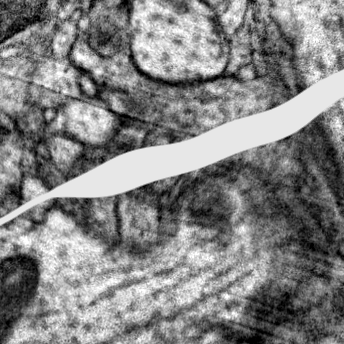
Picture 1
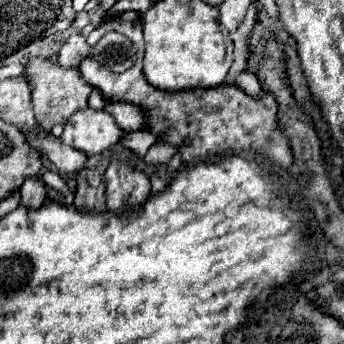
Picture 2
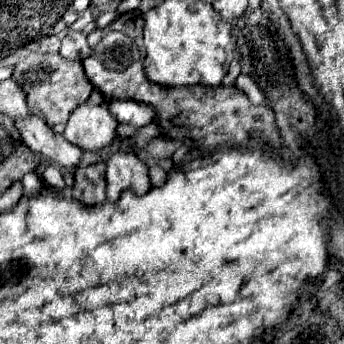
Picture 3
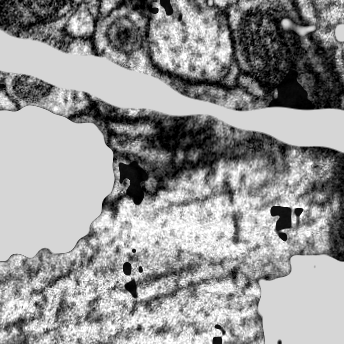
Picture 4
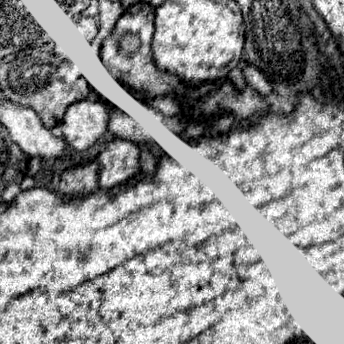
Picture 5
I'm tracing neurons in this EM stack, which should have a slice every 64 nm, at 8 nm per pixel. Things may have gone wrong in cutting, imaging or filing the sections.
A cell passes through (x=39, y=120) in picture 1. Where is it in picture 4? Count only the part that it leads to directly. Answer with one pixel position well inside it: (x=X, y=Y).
(x=0, y=104)

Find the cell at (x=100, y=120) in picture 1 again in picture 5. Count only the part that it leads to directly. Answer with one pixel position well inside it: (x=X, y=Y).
(x=85, y=123)

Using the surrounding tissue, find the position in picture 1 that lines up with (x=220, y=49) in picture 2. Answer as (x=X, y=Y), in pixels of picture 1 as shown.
(x=217, y=48)

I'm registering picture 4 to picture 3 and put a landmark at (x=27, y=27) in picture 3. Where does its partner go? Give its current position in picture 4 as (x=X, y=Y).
(x=33, y=8)

